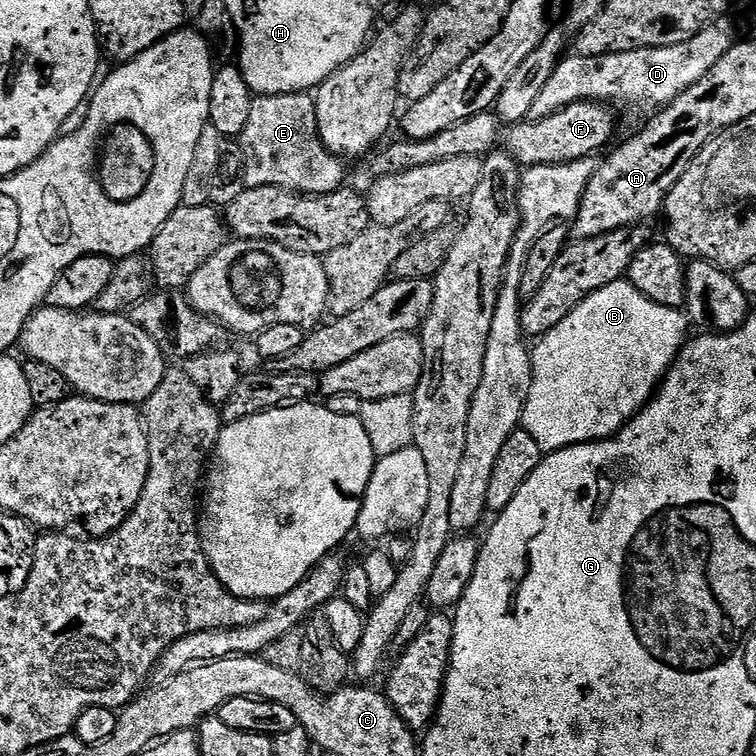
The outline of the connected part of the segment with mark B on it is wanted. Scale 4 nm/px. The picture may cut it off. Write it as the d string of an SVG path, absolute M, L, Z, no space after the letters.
M624 278L615 280L613 284L608 284L604 288L599 288L597 292L591 292L577 308L571 309L563 320L559 320L553 328L547 329L539 337L541 340L537 342L536 348L534 344L531 349L532 381L529 384L524 410L520 413L520 424L523 431L528 432L529 436L538 442L538 446L544 454L557 452L575 444L585 444L591 440L605 440L607 436L616 435L652 399L660 381L664 378L665 372L686 343L686 337L689 335L688 324L690 325L689 317L683 311L667 308L650 298L646 298L631 282Z

